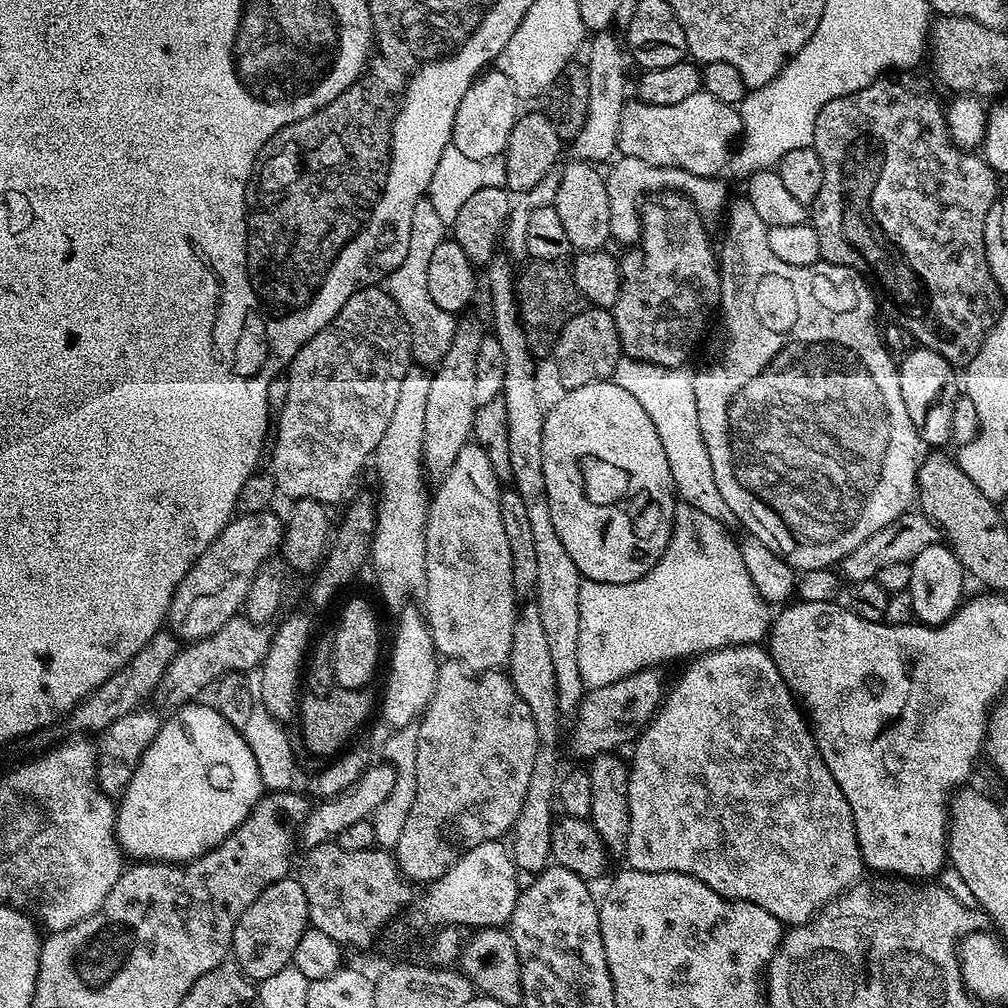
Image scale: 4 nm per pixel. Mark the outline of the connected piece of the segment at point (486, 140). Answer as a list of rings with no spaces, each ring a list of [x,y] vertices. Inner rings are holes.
[[[495,68],[481,73],[459,103],[452,131],[452,146],[466,158],[479,161],[501,155],[520,114],[518,107],[520,101],[506,75]]]

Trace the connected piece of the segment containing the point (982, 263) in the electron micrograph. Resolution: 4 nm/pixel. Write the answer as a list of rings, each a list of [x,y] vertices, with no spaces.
[[[888,74],[879,76],[870,86],[849,96],[834,98],[826,102],[822,110],[818,110],[818,118],[814,122],[812,147],[822,158],[824,177],[822,190],[818,190],[818,198],[810,206],[810,225],[817,232],[820,255],[827,263],[837,264],[843,268],[855,268],[857,272],[867,274],[877,285],[880,283],[884,287],[884,292],[888,295],[888,304],[896,315],[893,316],[895,323],[909,331],[919,347],[934,350],[934,354],[942,354],[942,358],[946,358],[946,362],[954,366],[966,366],[972,361],[974,354],[978,354],[982,342],[992,333],[996,319],[1006,308],[1006,297],[998,290],[994,274],[990,274],[984,245],[986,218],[998,195],[998,183],[996,184],[998,176],[979,155],[958,148],[952,143],[945,105],[943,103],[940,105],[939,98],[922,81],[891,80],[890,77]]]

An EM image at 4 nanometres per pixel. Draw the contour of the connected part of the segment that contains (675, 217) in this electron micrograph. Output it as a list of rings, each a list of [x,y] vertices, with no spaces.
[[[664,194],[653,204],[645,203],[640,214],[640,238],[635,245],[627,249],[628,252],[620,260],[620,293],[618,302],[614,309],[616,317],[616,329],[620,335],[620,346],[625,356],[633,356],[636,360],[641,360],[644,364],[657,364],[667,368],[678,368],[689,363],[692,351],[696,348],[696,343],[700,340],[700,335],[708,328],[708,319],[717,315],[720,306],[720,265],[718,263],[718,252],[714,247],[714,240],[708,237],[708,232],[704,229],[705,217],[697,212],[696,207],[689,202],[687,196],[679,194]]]

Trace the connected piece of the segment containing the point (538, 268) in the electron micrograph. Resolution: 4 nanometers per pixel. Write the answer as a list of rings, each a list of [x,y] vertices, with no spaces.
[[[541,260],[531,265],[533,268],[529,272],[520,272],[516,282],[516,300],[520,304],[520,321],[524,323],[526,338],[528,339],[528,348],[533,357],[541,358],[553,351],[556,347],[556,340],[560,336],[561,330],[574,318],[579,312],[583,312],[586,307],[586,301],[580,295],[580,291],[574,284],[571,267],[567,263],[557,262],[555,260]]]

